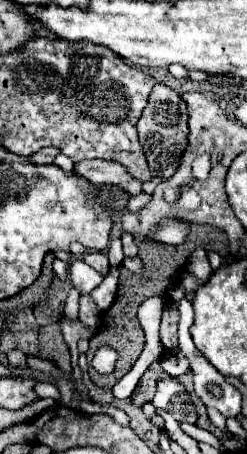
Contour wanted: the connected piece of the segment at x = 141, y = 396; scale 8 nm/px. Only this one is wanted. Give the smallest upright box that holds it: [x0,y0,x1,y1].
[132,361,166,405]

